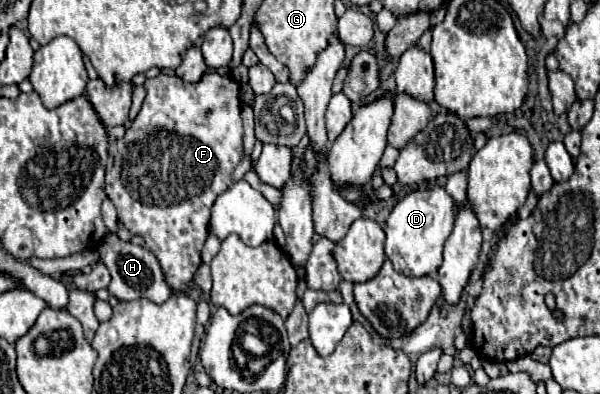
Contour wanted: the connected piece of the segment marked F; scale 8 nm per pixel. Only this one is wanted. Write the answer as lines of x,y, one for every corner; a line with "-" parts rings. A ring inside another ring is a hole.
210,71
196,83
184,83
176,75
160,73
154,79
146,79
144,89
146,97
132,127
108,149
106,195
116,205
118,219
126,229
140,235
144,239
144,249
154,253
172,291
190,291
188,283
194,281
196,271
202,265
200,251
208,237
210,207
216,197
234,183
232,171
244,157
240,87
232,77

